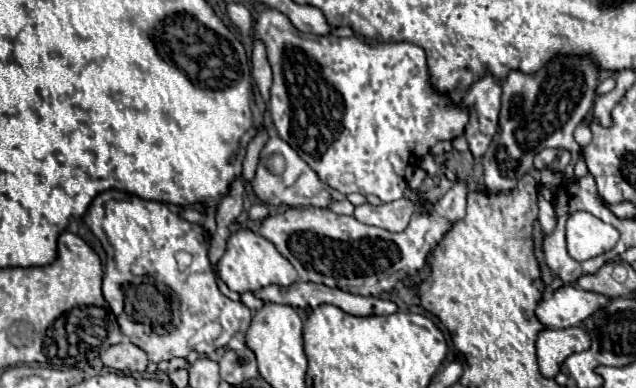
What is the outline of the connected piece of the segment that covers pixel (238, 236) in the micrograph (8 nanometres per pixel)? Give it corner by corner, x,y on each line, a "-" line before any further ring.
238,230
230,236
226,254
218,262
218,272
220,278
226,282
226,286
234,292
256,292
270,284
290,286
300,280
294,266
290,266
290,262
282,254
278,254
274,244
250,230

